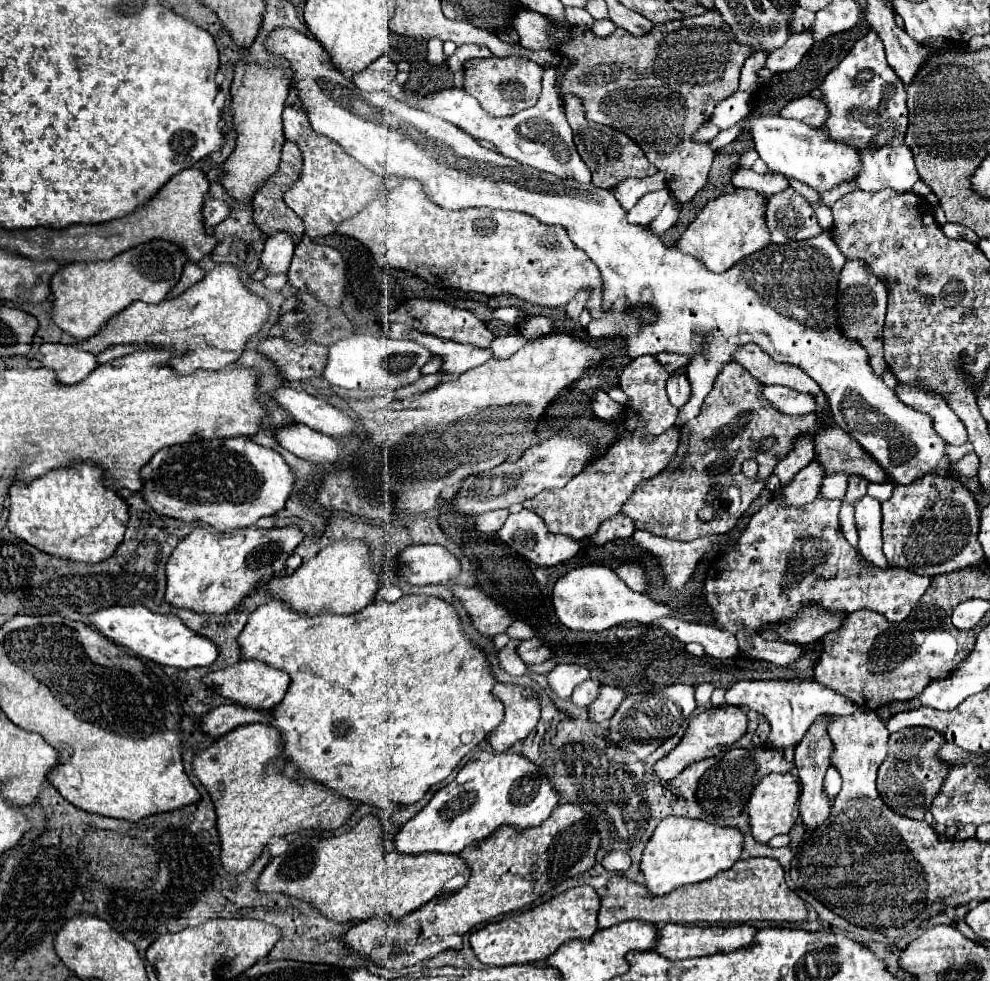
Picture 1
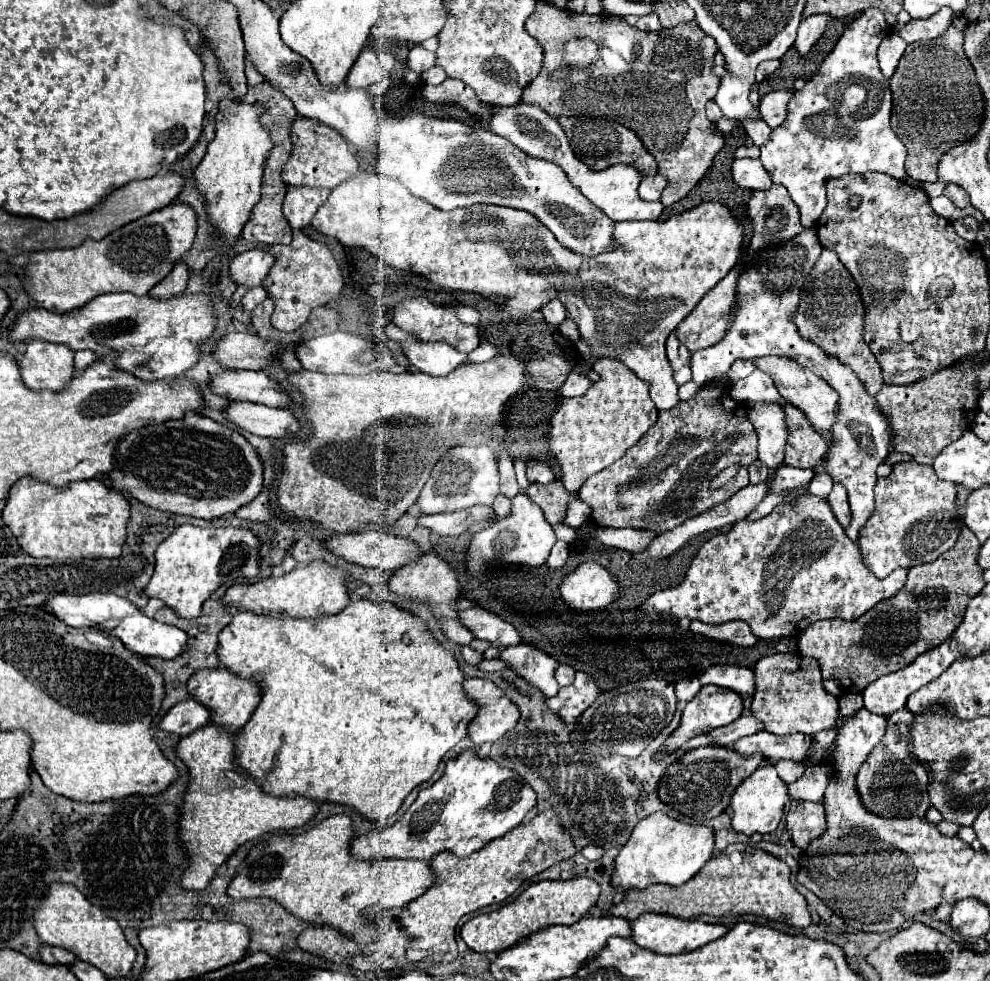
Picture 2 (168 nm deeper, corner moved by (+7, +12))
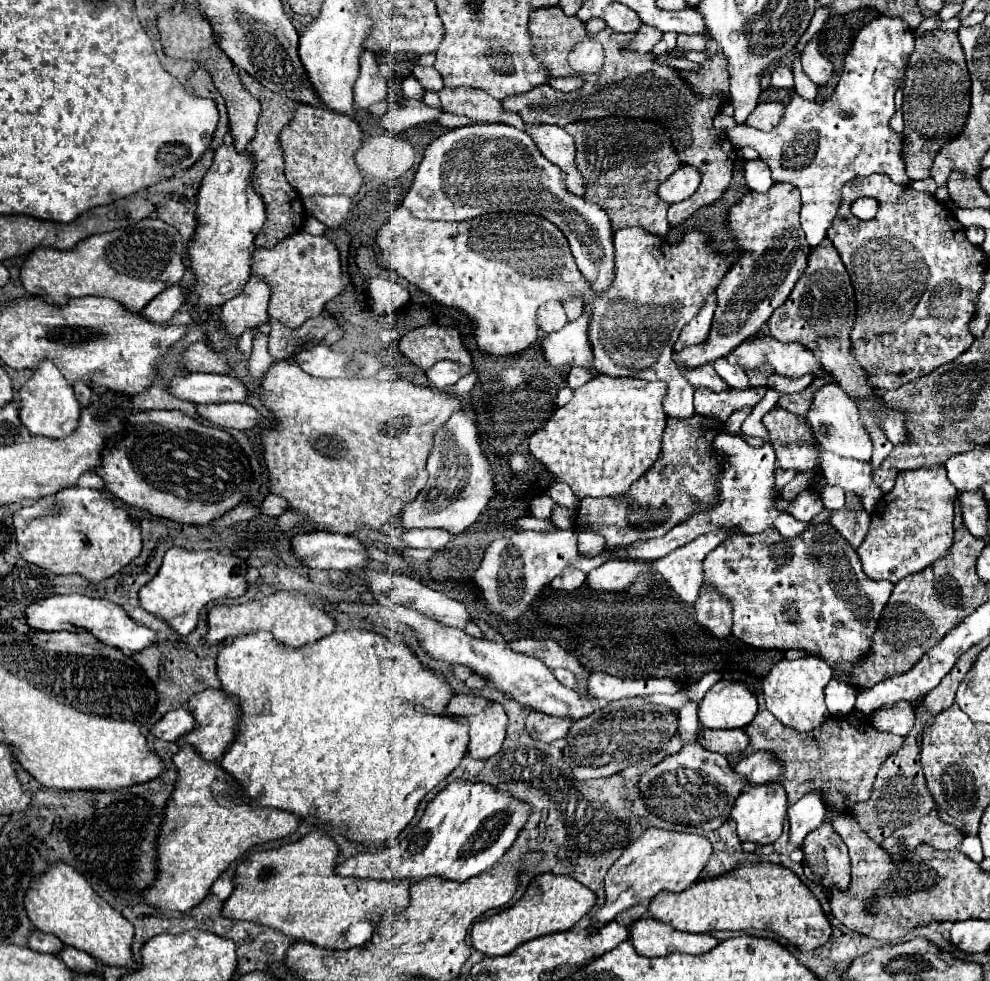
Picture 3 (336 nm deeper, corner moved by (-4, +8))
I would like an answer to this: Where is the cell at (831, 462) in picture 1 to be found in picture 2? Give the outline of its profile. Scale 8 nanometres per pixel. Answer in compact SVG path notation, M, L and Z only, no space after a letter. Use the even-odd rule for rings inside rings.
M785 404L783 406L789 422L789 442L785 450L785 464L795 468L817 468L825 462L829 448L835 444L833 436L823 436L807 422L805 412Z

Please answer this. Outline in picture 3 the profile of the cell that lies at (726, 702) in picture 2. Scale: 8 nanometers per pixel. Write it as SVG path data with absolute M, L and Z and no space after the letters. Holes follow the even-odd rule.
M720 680L700 702L698 720L704 728L744 728L756 712L756 694L744 682Z

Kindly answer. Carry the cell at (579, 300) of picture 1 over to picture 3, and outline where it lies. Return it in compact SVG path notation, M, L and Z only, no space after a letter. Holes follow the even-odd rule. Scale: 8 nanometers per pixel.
M556 300L546 302L546 304L540 306L538 312L536 312L536 326L538 326L538 330L544 332L544 334L560 330L560 328L566 324L566 320L568 320L568 318L566 318L566 312L564 312L562 304L556 302Z

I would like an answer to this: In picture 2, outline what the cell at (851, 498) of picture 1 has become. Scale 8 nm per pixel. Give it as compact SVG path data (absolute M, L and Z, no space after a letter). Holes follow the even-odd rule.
M833 484L833 490L827 496L827 502L829 502L835 518L839 520L839 524L843 528L849 526L849 502L847 502L847 490L845 490L845 486Z

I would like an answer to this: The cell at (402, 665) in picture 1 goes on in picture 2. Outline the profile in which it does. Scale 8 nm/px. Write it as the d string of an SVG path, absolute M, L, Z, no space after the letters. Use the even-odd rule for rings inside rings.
M363 598L363 600L351 602L339 614L321 616L321 618L287 618L287 616L273 618L273 616L241 610L231 618L229 626L225 626L223 632L219 634L217 654L219 654L221 666L233 670L235 674L243 674L245 678L253 676L263 686L263 698L257 710L253 712L251 720L243 726L241 734L237 736L237 746L235 746L237 764L243 770L247 770L247 774L255 778L255 782L269 794L275 794L275 796L301 794L317 802L347 804L347 806L353 806L357 812L361 812L367 820L383 822L389 816L393 816L403 804L403 800L409 796L409 792L417 788L419 784L427 782L435 774L441 758L457 742L461 742L467 736L471 718L475 718L479 712L477 702L473 702L463 690L465 674L459 668L453 652L433 638L433 634L427 630L427 622L421 616L415 616L413 612L403 610L389 602L375 602L375 600Z

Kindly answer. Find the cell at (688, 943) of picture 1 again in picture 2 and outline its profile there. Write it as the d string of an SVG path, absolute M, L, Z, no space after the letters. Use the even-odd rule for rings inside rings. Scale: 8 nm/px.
M655 912L641 914L637 920L631 922L631 928L633 928L631 938L639 946L649 948L657 954L689 952L689 950L695 950L695 948L707 944L707 942L719 940L721 936L725 936L729 932L729 928L723 926L723 924L707 924L707 922L701 922L701 920L681 920L681 918L675 918L671 914L655 914Z

